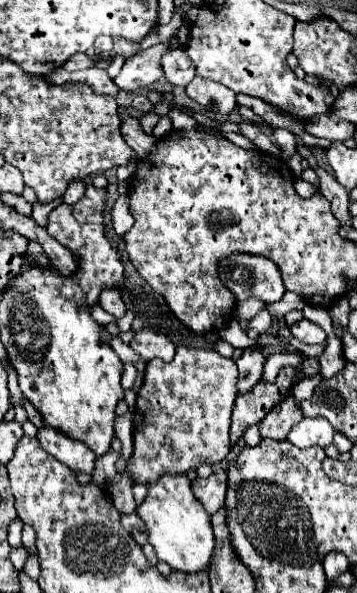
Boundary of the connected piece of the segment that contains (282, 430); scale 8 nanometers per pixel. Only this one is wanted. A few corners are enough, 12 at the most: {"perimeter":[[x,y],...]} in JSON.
{"perimeter":[[288,395],[258,425],[268,439],[286,439],[304,415]]}

